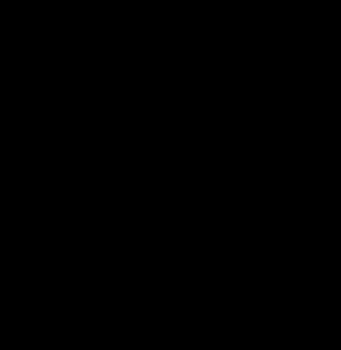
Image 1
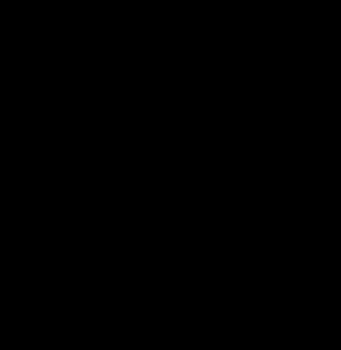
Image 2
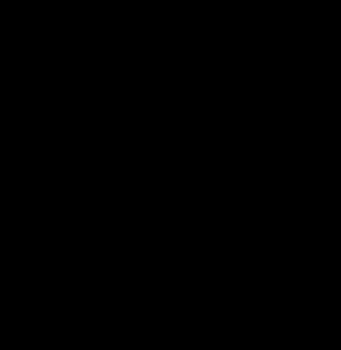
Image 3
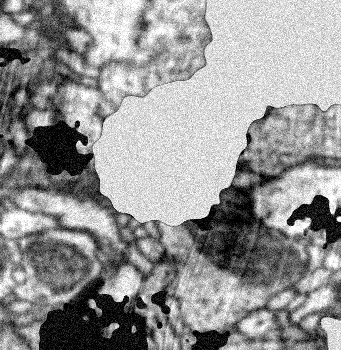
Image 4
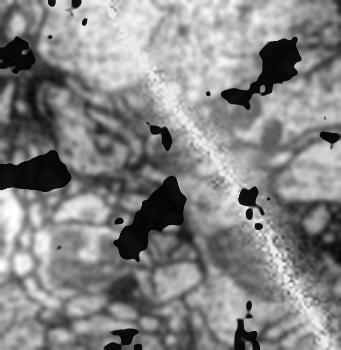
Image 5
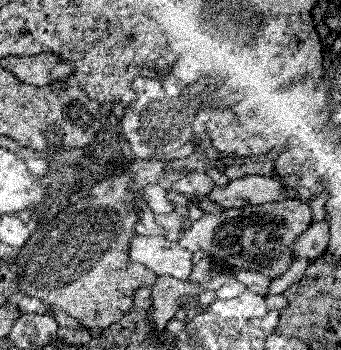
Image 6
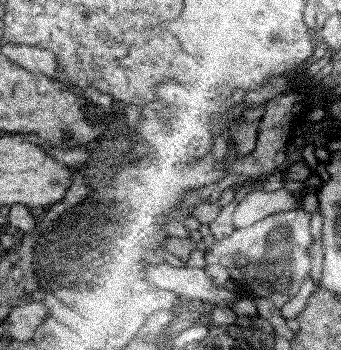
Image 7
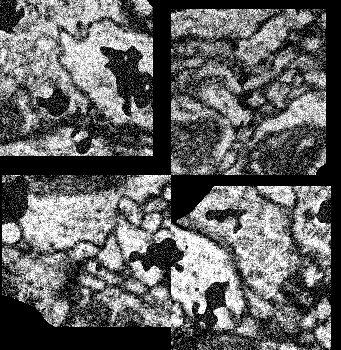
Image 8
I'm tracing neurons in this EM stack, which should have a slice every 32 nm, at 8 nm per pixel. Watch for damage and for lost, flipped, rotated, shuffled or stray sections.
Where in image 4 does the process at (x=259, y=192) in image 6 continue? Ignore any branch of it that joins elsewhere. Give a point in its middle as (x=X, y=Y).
(x=14, y=224)

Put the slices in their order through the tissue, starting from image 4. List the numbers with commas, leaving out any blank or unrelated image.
4, 8, 7, 5, 6

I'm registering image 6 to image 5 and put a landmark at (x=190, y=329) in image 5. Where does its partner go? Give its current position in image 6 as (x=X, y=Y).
(x=153, y=308)

